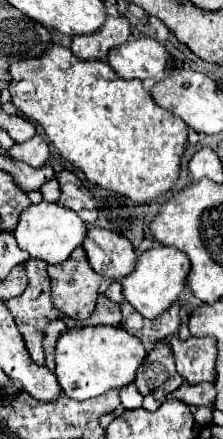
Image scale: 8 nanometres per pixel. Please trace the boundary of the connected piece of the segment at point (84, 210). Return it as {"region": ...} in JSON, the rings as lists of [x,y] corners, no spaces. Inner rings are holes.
{"region":[[[67,170],[59,172],[57,180],[61,188],[61,196],[57,204],[77,212],[87,224],[93,224],[97,220],[97,206],[95,206],[95,198],[83,186],[83,182],[73,172],[67,172]]]}

